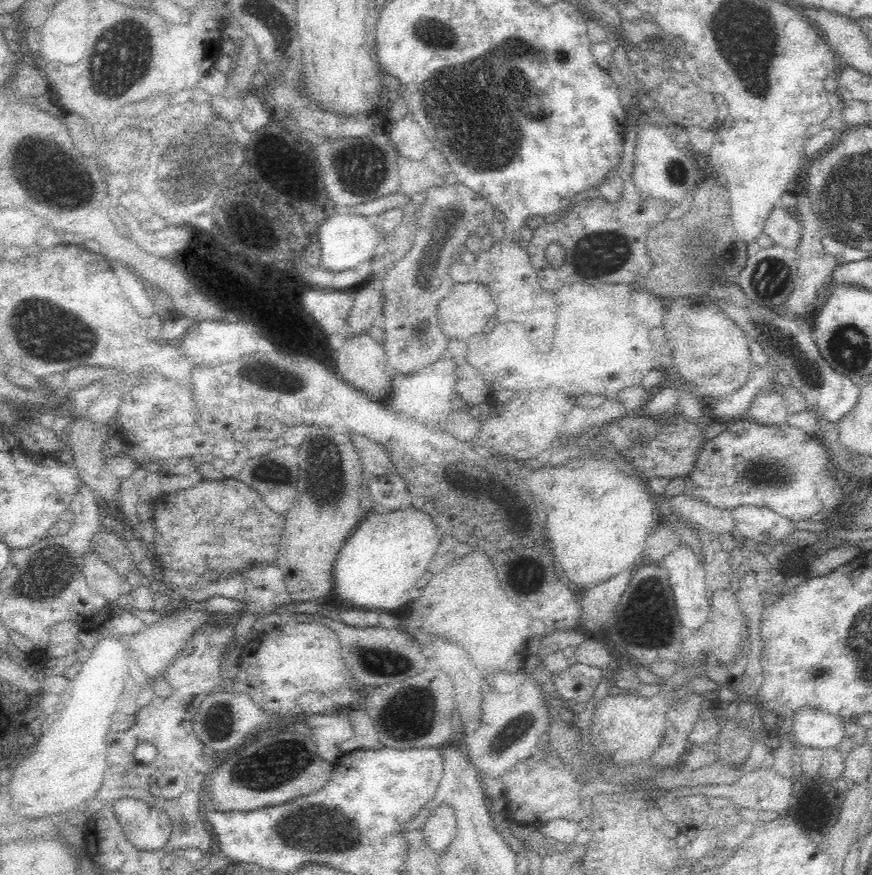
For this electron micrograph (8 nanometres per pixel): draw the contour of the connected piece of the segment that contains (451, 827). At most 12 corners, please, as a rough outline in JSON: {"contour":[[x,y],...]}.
{"contour":[[441,806],[426,818],[424,841],[446,850],[456,837],[457,811]]}

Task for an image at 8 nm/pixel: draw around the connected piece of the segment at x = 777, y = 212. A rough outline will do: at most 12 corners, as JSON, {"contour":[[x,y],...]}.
{"contour":[[777,203],[763,233],[796,250],[807,220]]}

